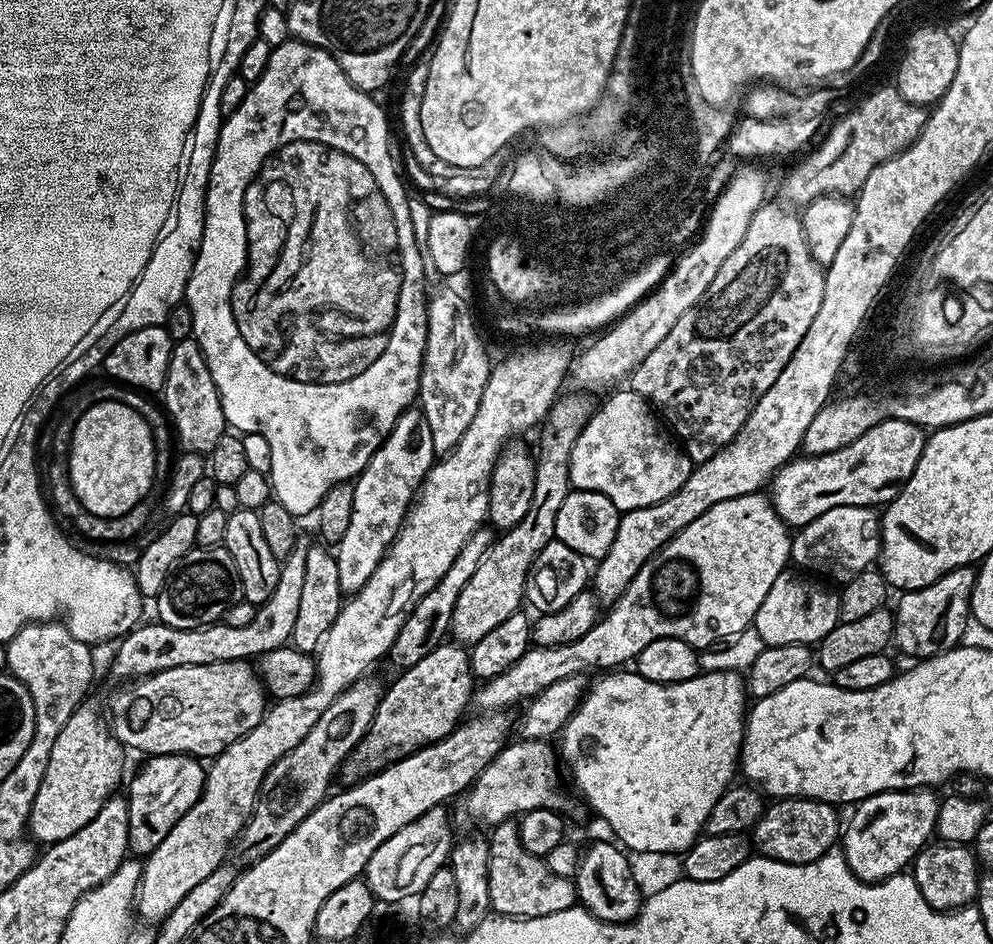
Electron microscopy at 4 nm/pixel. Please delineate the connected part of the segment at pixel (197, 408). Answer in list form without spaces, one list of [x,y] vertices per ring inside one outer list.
[[[196,340],[173,343],[163,396],[162,407],[172,425],[175,443],[186,452],[212,452],[214,446],[218,446],[218,438],[225,436],[226,425],[218,386],[214,386],[214,378],[210,378],[210,366],[206,366],[206,358]]]

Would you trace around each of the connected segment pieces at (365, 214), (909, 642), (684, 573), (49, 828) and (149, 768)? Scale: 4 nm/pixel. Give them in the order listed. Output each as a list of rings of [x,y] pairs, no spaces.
[[[292,136],[292,140],[280,140],[280,144],[272,144],[272,148],[264,152],[264,160],[256,164],[256,172],[252,172],[248,184],[244,184],[244,196],[240,196],[240,220],[244,220],[244,264],[240,264],[240,272],[232,276],[232,288],[228,288],[228,312],[232,312],[232,324],[236,324],[236,336],[244,340],[244,348],[248,348],[248,352],[252,352],[272,376],[280,376],[284,384],[336,388],[336,384],[352,384],[352,380],[360,380],[360,376],[364,376],[364,372],[388,352],[388,344],[392,344],[392,332],[396,332],[396,320],[400,320],[400,296],[404,296],[404,252],[400,252],[400,244],[418,243],[417,225],[411,224],[408,236],[404,236],[404,228],[400,228],[400,220],[396,220],[396,208],[392,208],[392,200],[384,196],[376,172],[372,172],[360,156],[352,156],[352,152],[344,152],[344,148],[328,144],[328,140],[316,140],[316,136]]]
[[[969,566],[950,570],[950,574],[942,574],[938,582],[930,582],[930,586],[922,586],[918,590],[903,593],[894,607],[896,630],[894,633],[895,647],[900,647],[912,658],[937,656],[946,650],[957,647],[970,625],[972,607],[970,598],[974,590],[977,569]]]
[[[763,491],[751,492],[742,498],[730,498],[726,502],[718,502],[718,506],[710,506],[710,510],[706,510],[706,514],[698,514],[698,518],[694,518],[694,522],[690,522],[690,526],[686,526],[677,536],[670,538],[670,542],[666,542],[650,559],[642,566],[642,570],[638,570],[638,574],[634,574],[634,582],[630,582],[630,586],[626,586],[624,593],[618,597],[607,611],[597,619],[596,625],[590,630],[586,630],[586,634],[582,634],[582,638],[578,638],[578,642],[570,642],[566,646],[554,646],[553,648],[537,648],[529,647],[527,652],[522,654],[522,658],[518,658],[518,662],[514,662],[514,666],[510,666],[506,670],[502,670],[502,674],[491,676],[489,680],[483,681],[473,691],[472,704],[475,705],[481,713],[499,712],[501,710],[511,709],[511,704],[521,705],[532,697],[538,695],[542,690],[546,690],[546,686],[554,686],[554,682],[562,682],[562,678],[570,678],[581,674],[591,673],[591,668],[604,668],[600,670],[616,670],[627,662],[635,661],[636,655],[641,652],[650,642],[654,642],[658,638],[682,638],[682,642],[686,642],[690,647],[697,650],[708,650],[717,642],[727,641],[729,638],[735,638],[750,627],[753,627],[753,620],[758,608],[766,599],[766,594],[777,581],[778,576],[785,572],[789,567],[792,559],[792,537],[784,519],[776,513],[771,499]]]
[[[85,702],[70,714],[70,722],[62,726],[62,734],[54,741],[54,750],[50,750],[50,762],[46,766],[46,774],[42,778],[42,786],[38,786],[38,794],[34,794],[32,809],[28,815],[27,831],[33,841],[44,846],[51,846],[70,838],[70,834],[78,834],[94,814],[108,801],[111,800],[116,788],[125,779],[124,755],[126,749],[120,739],[112,733],[109,721],[100,717],[96,708],[91,708],[91,703]]]
[[[186,754],[148,756],[140,769],[127,781],[128,842],[127,851],[136,858],[146,858],[162,843],[162,838],[174,830],[174,822],[194,806],[204,789],[206,768],[197,757]]]

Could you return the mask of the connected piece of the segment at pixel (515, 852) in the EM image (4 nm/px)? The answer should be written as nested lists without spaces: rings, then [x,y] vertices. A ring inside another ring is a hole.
[[[515,819],[502,821],[491,829],[492,836],[487,837],[490,850],[488,866],[488,882],[490,884],[490,908],[497,916],[514,916],[517,918],[538,918],[546,914],[558,914],[558,910],[566,910],[577,903],[576,885],[567,876],[559,876],[548,869],[544,860],[530,854],[526,846],[522,846],[520,829]]]

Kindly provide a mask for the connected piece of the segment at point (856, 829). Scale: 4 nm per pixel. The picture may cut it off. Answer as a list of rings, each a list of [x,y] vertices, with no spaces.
[[[897,788],[895,790],[889,790],[886,792],[879,792],[874,794],[870,798],[861,800],[859,804],[855,805],[852,817],[847,817],[846,823],[842,828],[842,851],[846,862],[848,863],[848,868],[856,875],[859,880],[864,881],[866,884],[875,884],[877,880],[885,880],[891,876],[899,876],[911,865],[912,861],[916,859],[916,855],[921,852],[924,847],[933,839],[934,833],[936,832],[936,819],[940,813],[940,802],[941,797],[939,795],[935,796],[935,791],[932,788]]]

